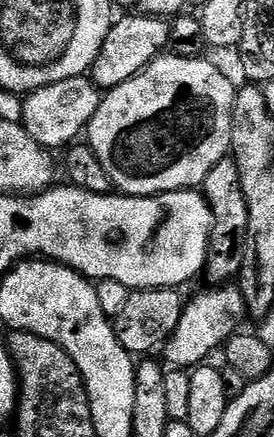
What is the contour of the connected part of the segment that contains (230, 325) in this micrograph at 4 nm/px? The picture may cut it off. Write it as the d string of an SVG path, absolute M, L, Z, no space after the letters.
M212 285L207 289L209 291L204 291L185 302L184 312L178 321L178 329L174 329L174 333L163 348L163 351L165 350L163 358L173 368L192 369L203 364L207 360L204 358L211 351L219 352L229 337L236 334L238 330L236 322L242 317L245 318L246 308L239 286Z

